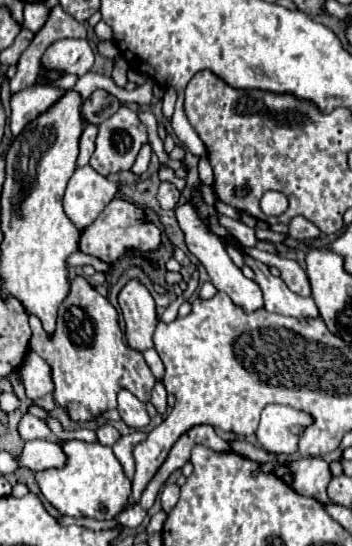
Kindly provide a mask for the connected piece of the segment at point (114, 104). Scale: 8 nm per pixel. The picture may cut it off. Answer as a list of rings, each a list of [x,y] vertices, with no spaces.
[[[95,90],[81,106],[81,114],[89,124],[101,124],[119,110],[121,102],[105,90]]]

